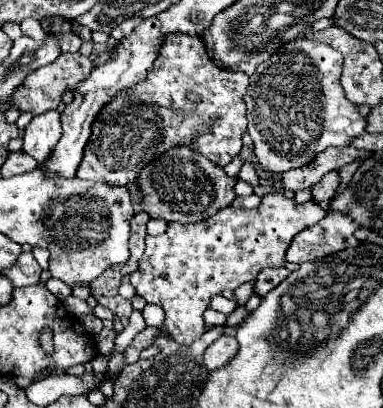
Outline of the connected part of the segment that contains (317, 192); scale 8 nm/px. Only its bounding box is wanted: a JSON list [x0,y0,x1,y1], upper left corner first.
[312,170,340,202]

